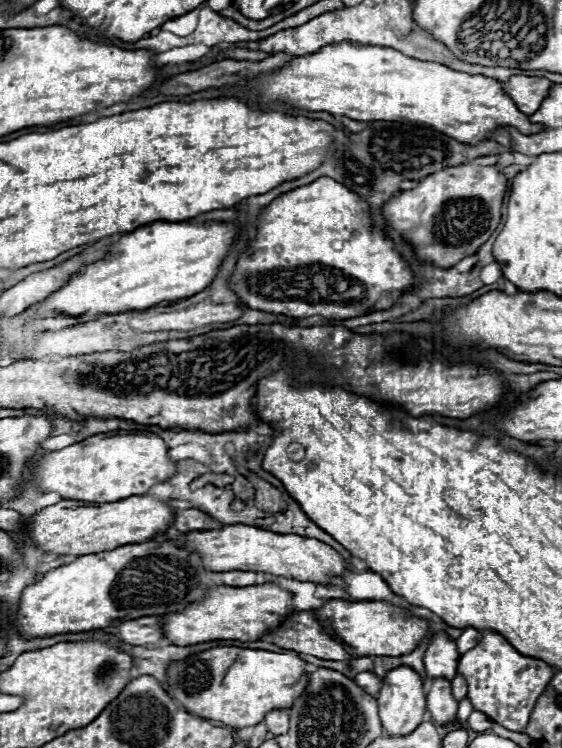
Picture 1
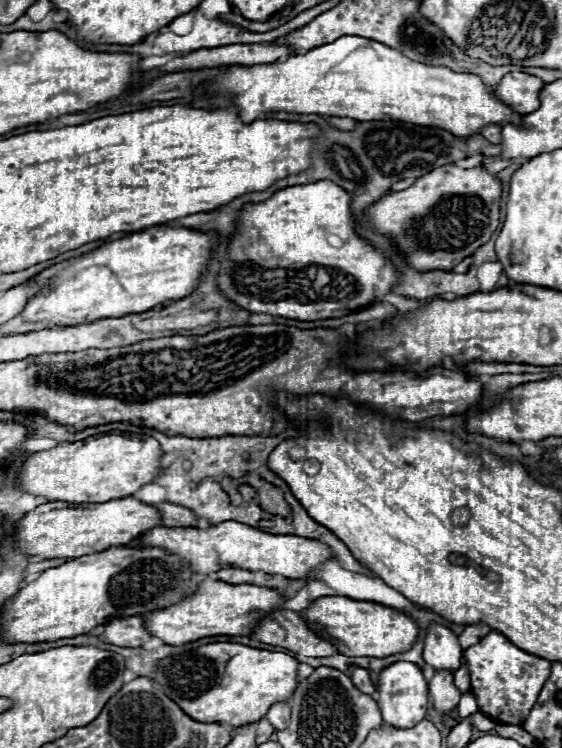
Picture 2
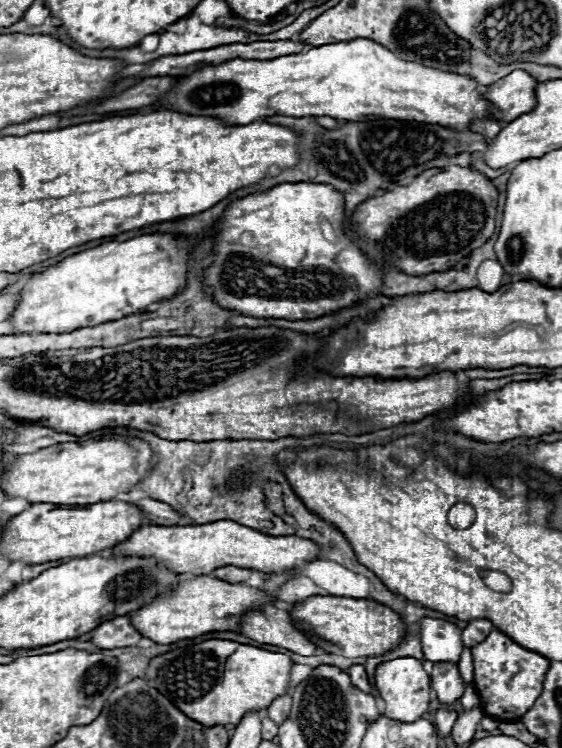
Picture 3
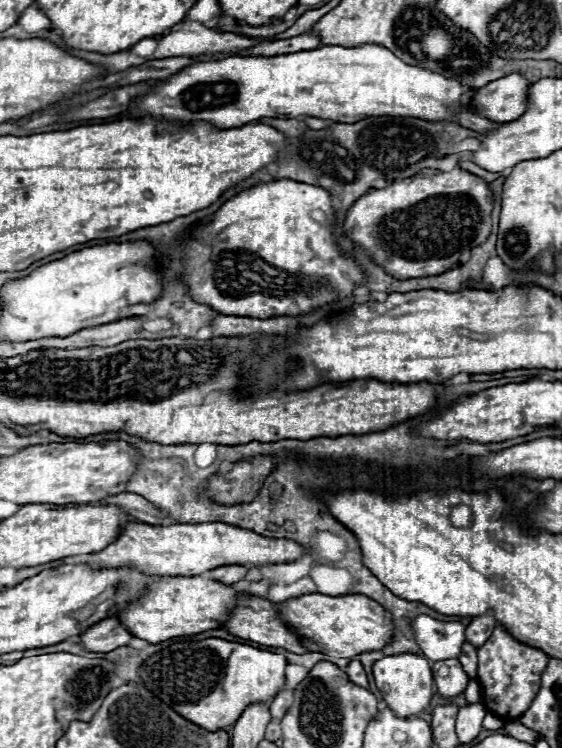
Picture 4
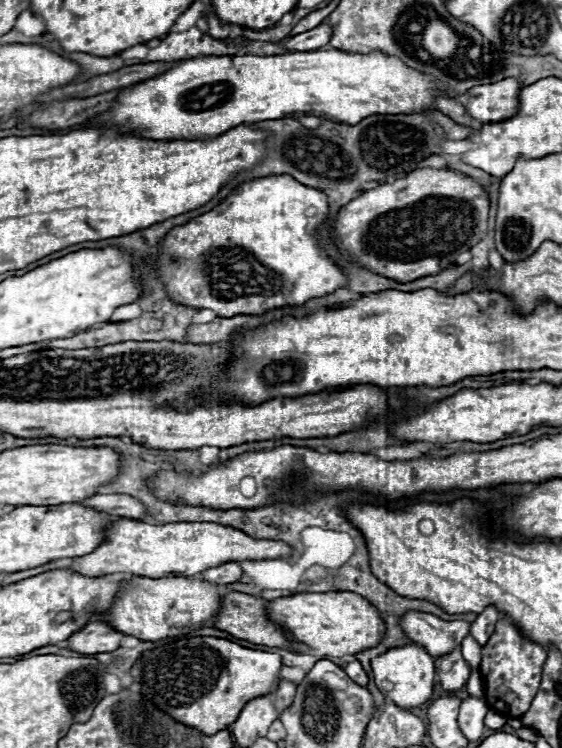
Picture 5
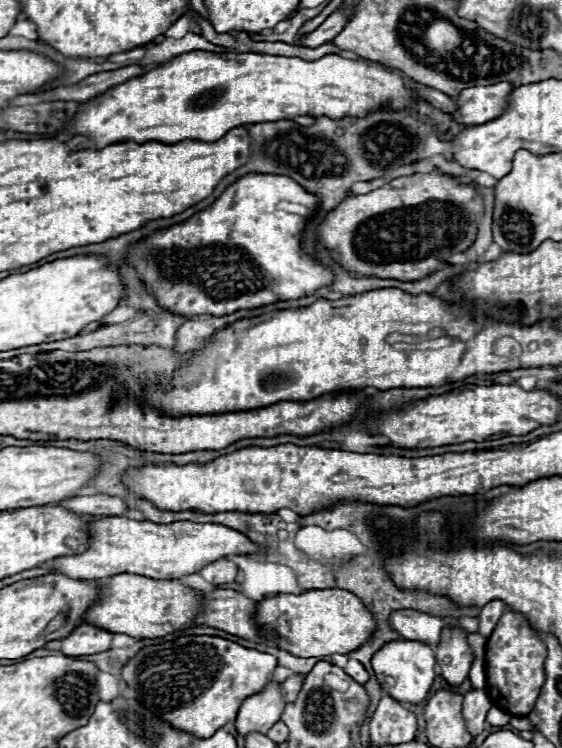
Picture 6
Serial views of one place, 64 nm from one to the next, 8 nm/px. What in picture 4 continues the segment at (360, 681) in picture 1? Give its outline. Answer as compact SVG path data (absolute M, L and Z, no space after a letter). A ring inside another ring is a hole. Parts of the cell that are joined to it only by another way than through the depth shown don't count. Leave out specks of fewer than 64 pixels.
M352 660L352 662L346 666L346 674L348 674L348 678L350 678L354 684L358 684L358 686L362 686L362 688L368 688L366 672L364 672L364 668L362 668L362 664L360 664L358 660Z

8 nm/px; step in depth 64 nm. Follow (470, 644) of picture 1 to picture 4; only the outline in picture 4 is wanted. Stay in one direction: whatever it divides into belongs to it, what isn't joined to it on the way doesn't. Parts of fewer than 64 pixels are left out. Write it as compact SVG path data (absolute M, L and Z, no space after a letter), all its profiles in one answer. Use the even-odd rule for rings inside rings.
M486 612L482 616L476 616L466 626L466 640L470 644L474 644L474 646L482 646L490 638L494 626L496 626L496 618L494 618L492 612Z

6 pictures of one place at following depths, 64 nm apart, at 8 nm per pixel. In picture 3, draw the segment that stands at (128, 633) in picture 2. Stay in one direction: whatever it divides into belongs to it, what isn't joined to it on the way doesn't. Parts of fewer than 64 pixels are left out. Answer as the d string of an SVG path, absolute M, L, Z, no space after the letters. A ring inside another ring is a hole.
M116 616L108 622L102 622L94 630L79 637L80 640L90 641L100 650L114 650L124 646L136 646L142 636L134 630L128 616Z

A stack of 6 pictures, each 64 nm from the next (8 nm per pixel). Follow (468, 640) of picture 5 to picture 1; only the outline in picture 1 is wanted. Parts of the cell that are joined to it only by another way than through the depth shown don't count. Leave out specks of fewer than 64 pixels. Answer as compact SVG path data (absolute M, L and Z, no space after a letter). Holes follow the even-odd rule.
M456 674L454 680L452 680L452 694L454 694L454 698L456 700L462 700L466 696L466 692L468 692L468 688L466 688L464 676L462 674Z

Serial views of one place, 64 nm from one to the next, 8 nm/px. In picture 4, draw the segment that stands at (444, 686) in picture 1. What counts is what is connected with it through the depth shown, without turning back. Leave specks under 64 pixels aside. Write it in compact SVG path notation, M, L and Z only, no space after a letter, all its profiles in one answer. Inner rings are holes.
M452 658L452 660L442 660L442 662L434 664L434 680L436 680L438 692L444 698L454 698L460 692L464 692L464 688L466 688L470 678L466 676L460 660ZM438 666L448 666L448 674L446 676L438 676Z

